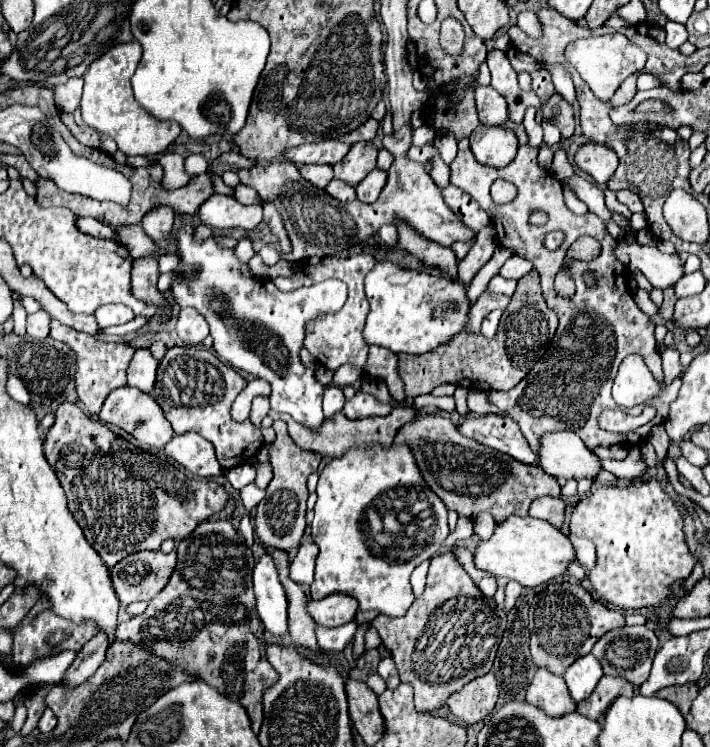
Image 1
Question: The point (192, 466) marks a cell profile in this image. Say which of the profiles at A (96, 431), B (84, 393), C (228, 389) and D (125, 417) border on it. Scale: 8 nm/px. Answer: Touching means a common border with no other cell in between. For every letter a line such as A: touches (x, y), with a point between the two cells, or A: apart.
A: touches (202, 478)
B: apart
C: touches (207, 441)
D: touches (167, 442)

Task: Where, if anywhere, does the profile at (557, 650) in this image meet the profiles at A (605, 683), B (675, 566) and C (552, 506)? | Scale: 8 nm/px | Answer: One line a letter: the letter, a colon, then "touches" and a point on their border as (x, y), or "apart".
A: apart
B: touches (618, 609)
C: apart

